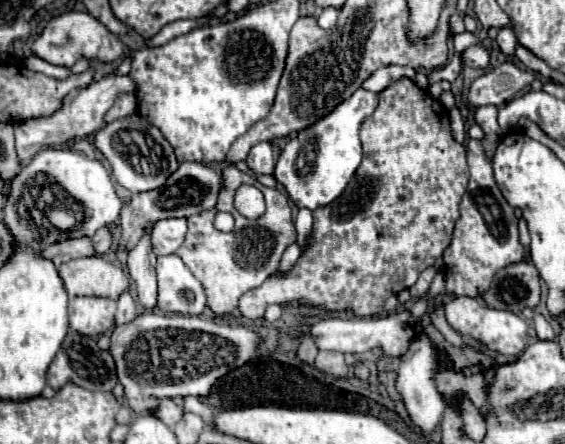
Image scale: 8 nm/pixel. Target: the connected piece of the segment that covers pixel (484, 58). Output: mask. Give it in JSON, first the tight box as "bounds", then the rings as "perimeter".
{"bounds":[464,45,490,69],"perimeter":[[[472,45],[464,51],[464,65],[470,65],[472,69],[484,69],[490,63],[490,51],[484,45]]]}

